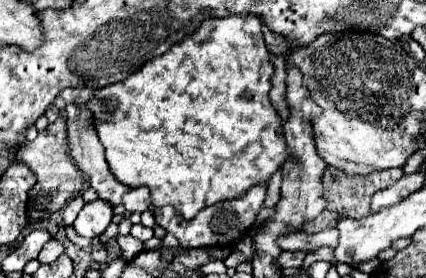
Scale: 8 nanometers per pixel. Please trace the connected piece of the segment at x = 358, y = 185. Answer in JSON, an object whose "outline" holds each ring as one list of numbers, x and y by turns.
{"outline":[[327,166,325,174,323,174,323,186,325,186,325,198,327,198,327,206,323,210,323,214,319,214,319,218,307,222,307,226,303,226,305,232,319,232,325,228,333,228,335,222,341,216,349,216,349,218,363,218,367,216,369,204,371,204,371,196,383,188,389,188,395,180,399,180,403,176,401,168,391,168,391,170,381,170,375,174,369,174,367,178,347,178,347,174,343,174,341,170,335,170,331,166]]}

